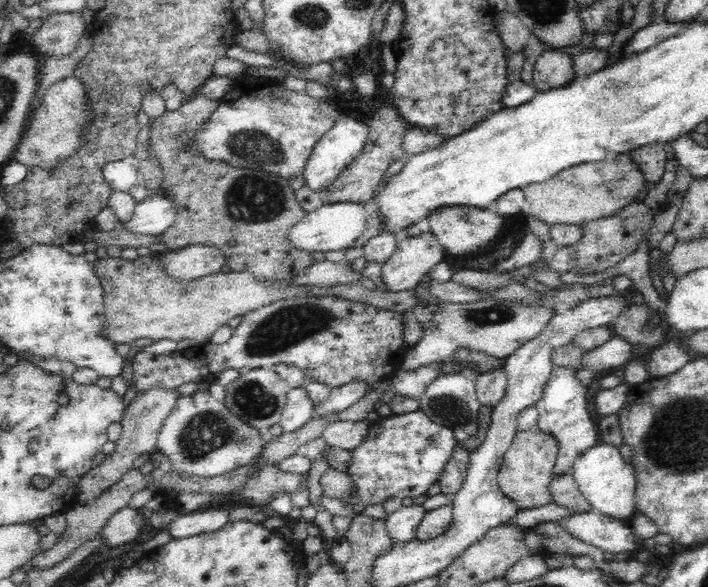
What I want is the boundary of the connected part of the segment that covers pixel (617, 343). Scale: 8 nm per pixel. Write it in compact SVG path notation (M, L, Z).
M619 336L611 337L602 346L586 350L582 356L582 368L594 371L606 370L606 368L620 368L632 358L634 345Z

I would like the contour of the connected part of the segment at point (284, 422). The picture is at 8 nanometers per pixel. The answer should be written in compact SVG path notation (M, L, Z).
M304 385L289 390L286 406L284 406L283 415L279 422L283 433L294 432L312 418L315 406L307 394L308 391Z

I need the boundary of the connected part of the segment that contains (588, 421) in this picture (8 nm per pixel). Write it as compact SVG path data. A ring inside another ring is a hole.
M553 367L542 398L535 407L539 412L537 429L554 435L558 441L558 456L553 468L555 475L570 472L578 456L598 442L598 430L588 412L589 397L588 385L576 377L576 370L572 367Z

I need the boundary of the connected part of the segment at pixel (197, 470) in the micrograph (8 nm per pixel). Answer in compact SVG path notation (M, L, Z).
M208 390L198 391L191 395L182 395L174 403L174 408L164 419L160 429L155 449L156 452L168 456L172 465L170 470L177 470L180 474L190 474L200 478L214 478L221 474L232 472L236 468L251 465L257 456L262 452L266 442L260 437L260 428L254 428L253 425L246 424L240 420L234 413L220 402L214 399Z

